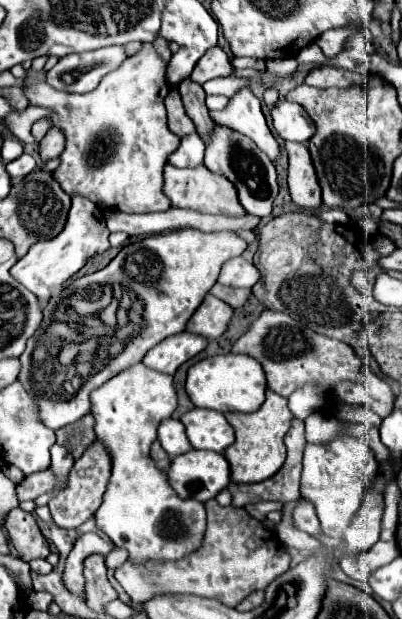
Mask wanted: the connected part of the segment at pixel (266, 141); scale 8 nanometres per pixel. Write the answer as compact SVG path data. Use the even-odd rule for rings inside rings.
M241 89L231 97L225 111L213 111L211 119L221 127L231 127L241 135L249 137L265 155L275 163L281 155L279 143L267 127L265 115L261 111L259 99L251 93L251 89Z

